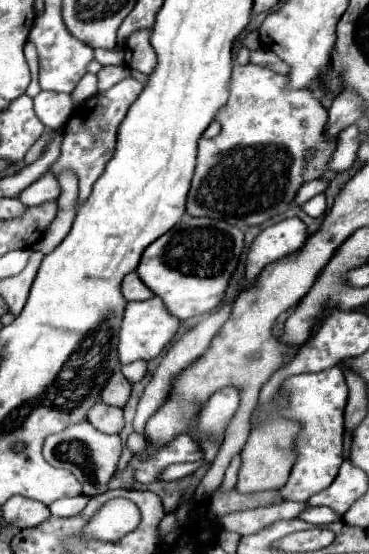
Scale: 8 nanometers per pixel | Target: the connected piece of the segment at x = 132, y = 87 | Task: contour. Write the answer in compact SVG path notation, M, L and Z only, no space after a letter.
M132 76L124 78L122 82L118 82L116 86L112 86L108 92L102 94L94 94L92 98L88 98L86 102L82 102L80 106L74 108L72 116L68 118L66 126L64 126L64 144L62 144L62 154L58 158L58 162L52 166L52 172L62 172L62 170L72 170L78 174L80 180L80 194L78 194L78 202L82 204L92 190L92 184L100 178L100 174L104 172L106 162L114 156L114 144L116 144L116 130L120 126L120 122L124 120L130 104L138 98L138 94L142 92L142 84L138 80L134 80Z

